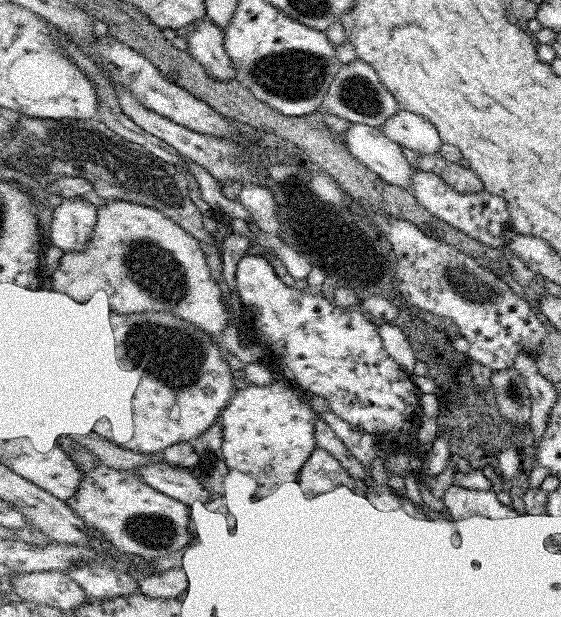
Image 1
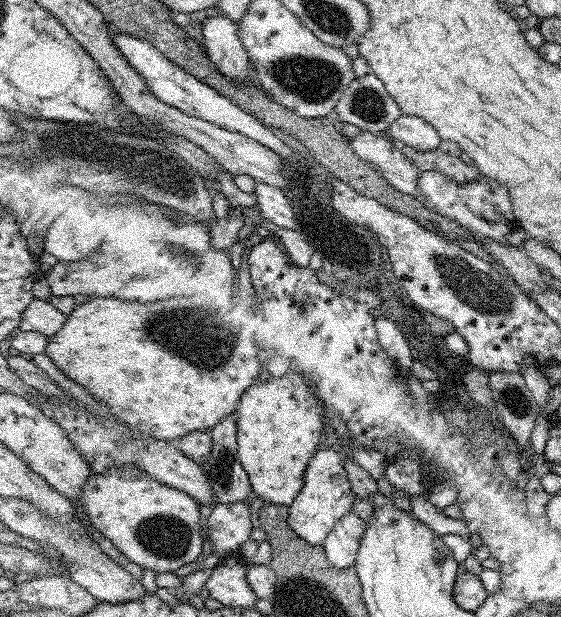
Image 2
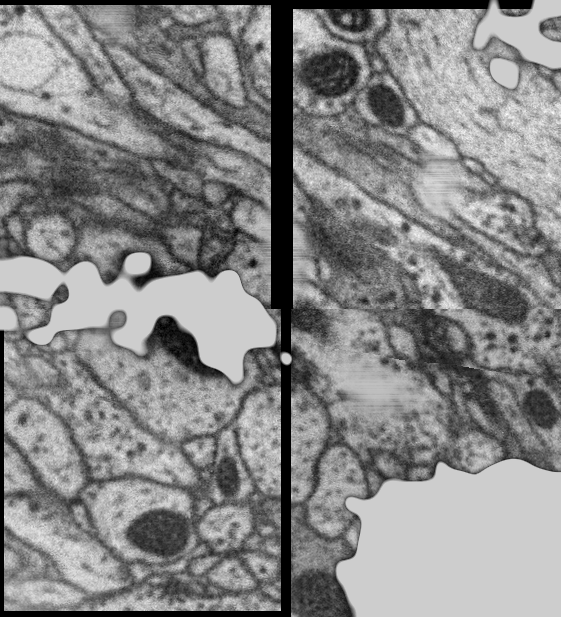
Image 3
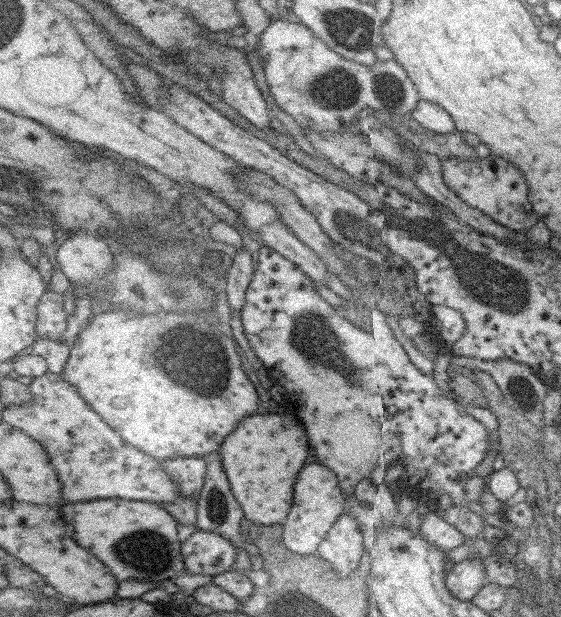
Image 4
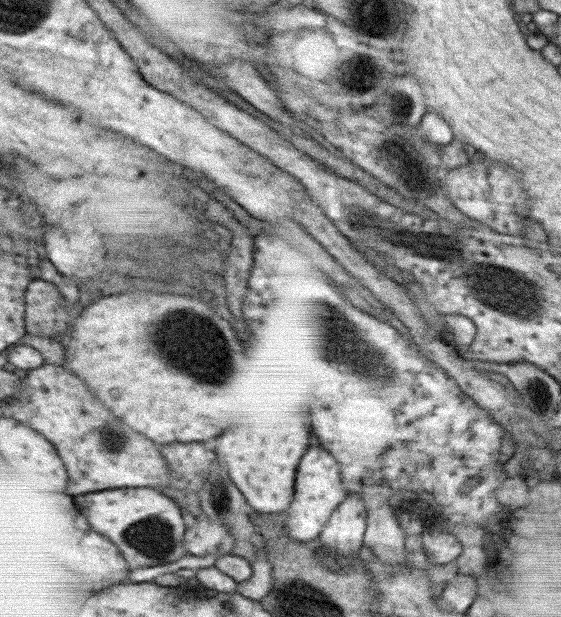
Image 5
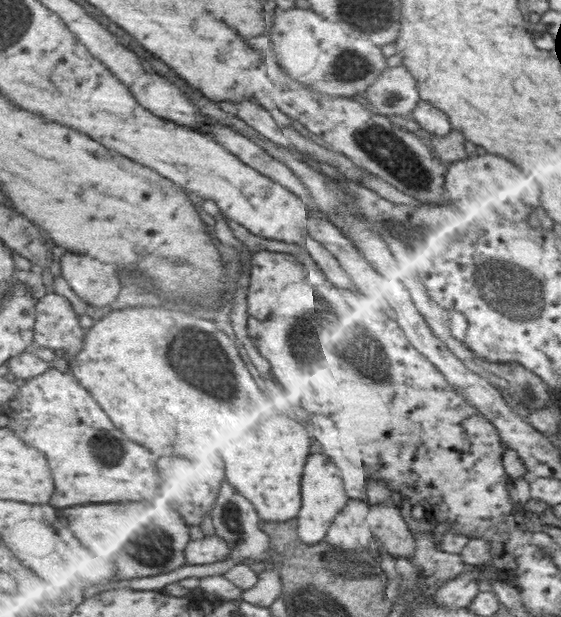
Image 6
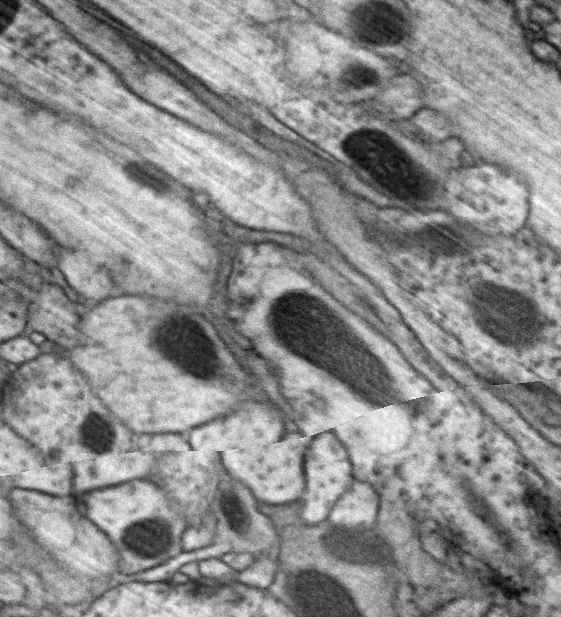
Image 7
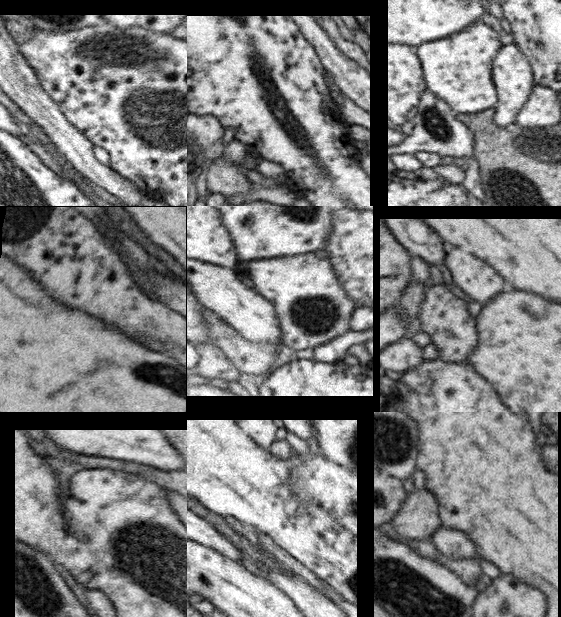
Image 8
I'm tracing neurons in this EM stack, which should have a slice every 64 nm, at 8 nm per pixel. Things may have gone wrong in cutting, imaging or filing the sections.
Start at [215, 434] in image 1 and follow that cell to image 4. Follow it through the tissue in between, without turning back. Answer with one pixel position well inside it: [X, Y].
[218, 512]

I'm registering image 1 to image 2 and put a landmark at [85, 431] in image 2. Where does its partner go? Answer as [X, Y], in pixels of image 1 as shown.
[75, 445]

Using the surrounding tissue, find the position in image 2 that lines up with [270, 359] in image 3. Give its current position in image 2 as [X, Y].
[275, 358]

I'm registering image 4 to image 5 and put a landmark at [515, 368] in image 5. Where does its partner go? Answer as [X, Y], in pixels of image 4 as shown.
[501, 367]

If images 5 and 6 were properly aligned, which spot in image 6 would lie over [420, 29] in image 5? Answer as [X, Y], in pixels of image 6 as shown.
[408, 23]

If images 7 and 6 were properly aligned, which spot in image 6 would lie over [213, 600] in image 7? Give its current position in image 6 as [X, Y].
[215, 616]

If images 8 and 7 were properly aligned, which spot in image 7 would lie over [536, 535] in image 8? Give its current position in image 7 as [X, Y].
[523, 120]

